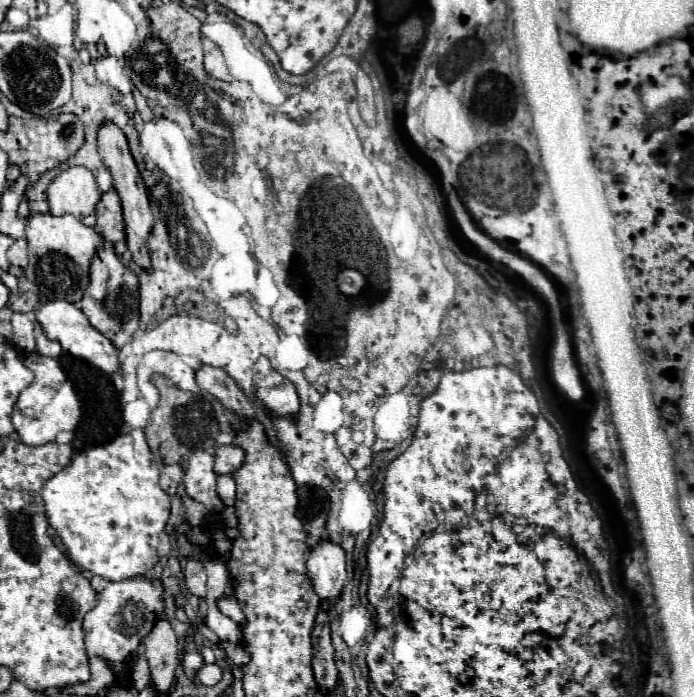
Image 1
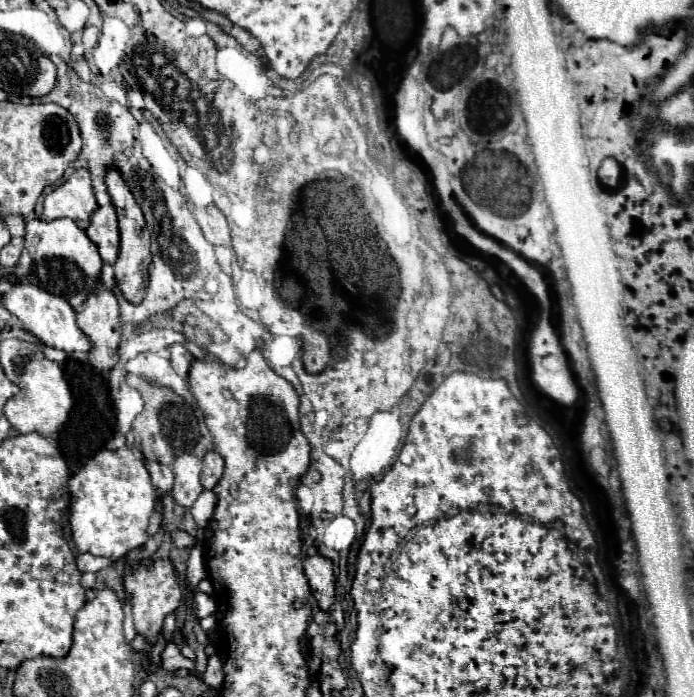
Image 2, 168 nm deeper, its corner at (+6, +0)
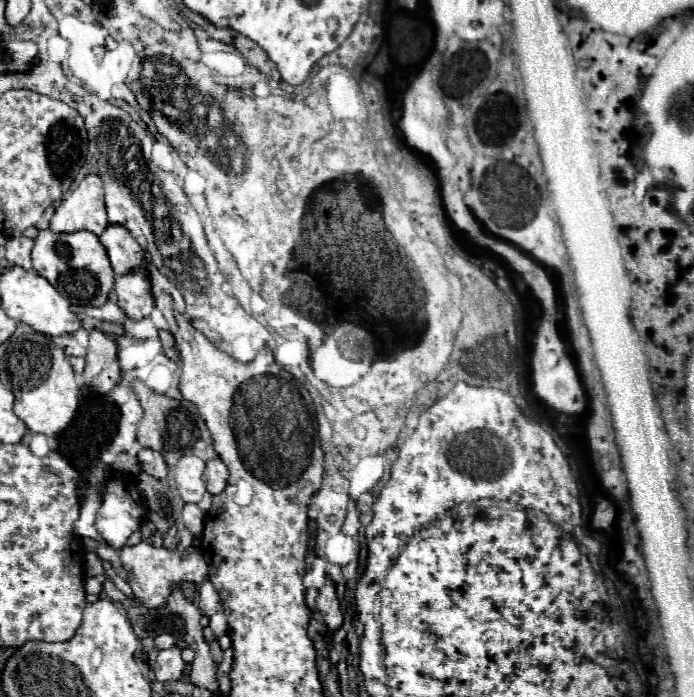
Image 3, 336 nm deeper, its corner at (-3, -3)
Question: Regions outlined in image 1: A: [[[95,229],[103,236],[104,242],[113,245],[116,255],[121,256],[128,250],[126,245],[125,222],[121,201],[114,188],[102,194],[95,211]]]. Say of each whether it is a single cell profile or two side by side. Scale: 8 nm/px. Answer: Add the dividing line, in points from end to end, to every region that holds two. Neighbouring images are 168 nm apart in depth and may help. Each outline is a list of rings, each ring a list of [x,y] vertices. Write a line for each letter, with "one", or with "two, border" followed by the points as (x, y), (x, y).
A: one

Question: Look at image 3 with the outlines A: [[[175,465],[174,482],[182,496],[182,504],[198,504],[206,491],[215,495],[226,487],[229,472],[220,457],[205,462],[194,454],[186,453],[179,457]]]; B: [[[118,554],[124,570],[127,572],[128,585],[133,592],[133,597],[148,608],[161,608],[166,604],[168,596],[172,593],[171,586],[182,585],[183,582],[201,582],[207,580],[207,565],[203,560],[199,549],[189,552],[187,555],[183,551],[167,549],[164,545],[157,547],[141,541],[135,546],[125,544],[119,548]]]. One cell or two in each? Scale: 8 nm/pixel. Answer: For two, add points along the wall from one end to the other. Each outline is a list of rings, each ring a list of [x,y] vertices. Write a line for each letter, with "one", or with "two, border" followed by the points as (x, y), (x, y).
A: two, border (205, 462), (201, 478), (207, 490)
B: one

